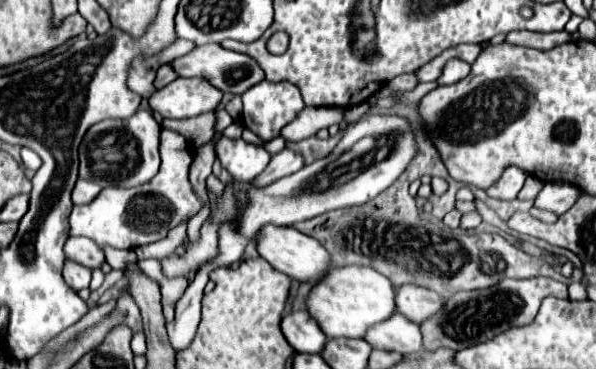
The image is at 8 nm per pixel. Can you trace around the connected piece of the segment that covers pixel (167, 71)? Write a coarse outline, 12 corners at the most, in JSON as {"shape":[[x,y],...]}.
{"shape":[[171,65],[157,69],[155,87],[169,85],[177,79],[177,71]]}

